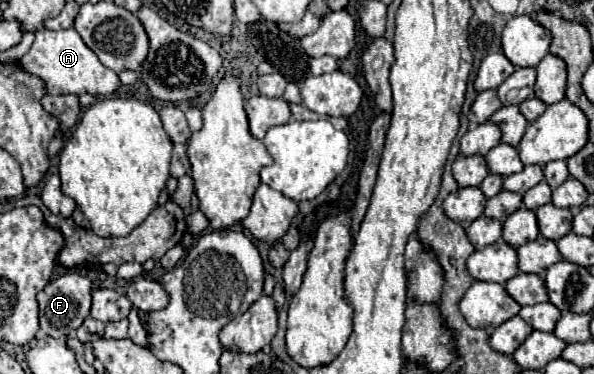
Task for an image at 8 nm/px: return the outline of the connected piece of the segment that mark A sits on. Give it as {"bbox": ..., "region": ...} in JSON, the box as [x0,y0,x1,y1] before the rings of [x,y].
{"bbox":[19,27,121,95],"region":[[[73,27],[63,29],[63,31],[39,29],[35,33],[35,41],[33,41],[31,49],[23,55],[19,65],[27,73],[43,79],[49,95],[69,95],[69,93],[73,93],[73,95],[83,95],[83,93],[111,95],[121,85],[117,73],[107,69],[97,59],[97,55],[83,43],[83,39],[79,37],[79,33]]]}

